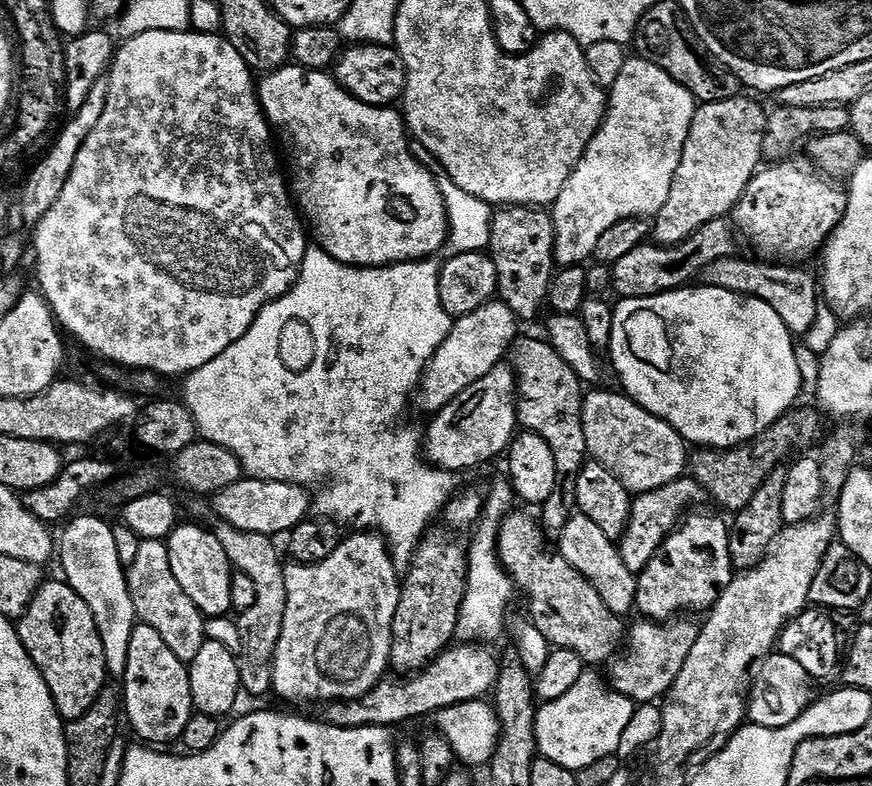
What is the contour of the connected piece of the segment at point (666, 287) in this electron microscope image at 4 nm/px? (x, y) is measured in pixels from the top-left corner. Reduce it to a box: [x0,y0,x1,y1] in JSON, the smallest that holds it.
[611,218,738,300]

